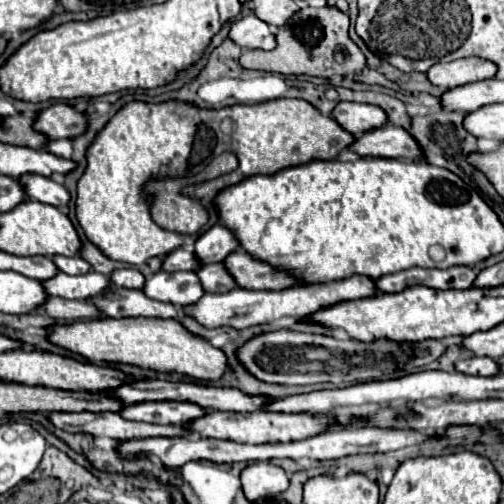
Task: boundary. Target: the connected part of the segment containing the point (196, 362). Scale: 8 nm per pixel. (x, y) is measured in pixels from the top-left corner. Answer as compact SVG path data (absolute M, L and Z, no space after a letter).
M106 318L106 320L82 320L74 324L48 326L48 340L60 348L84 356L90 362L118 362L132 364L166 374L184 374L196 380L220 380L230 366L226 354L214 348L202 336L188 332L178 320L154 320L154 318Z

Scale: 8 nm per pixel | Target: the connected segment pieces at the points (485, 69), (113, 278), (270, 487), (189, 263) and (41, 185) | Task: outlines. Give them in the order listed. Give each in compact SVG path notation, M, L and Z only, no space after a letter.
M462 58L454 62L438 62L428 70L428 80L434 86L440 86L444 90L464 86L470 82L494 78L496 64L482 60L482 58Z
M122 268L122 270L114 270L110 274L110 282L114 286L120 286L120 288L142 288L144 286L144 276L134 270L134 268Z
M252 462L242 470L242 490L250 502L272 498L288 488L288 474L270 462Z
M178 248L170 254L166 254L162 262L162 270L166 272L178 272L178 270L200 270L200 264L194 256L194 248Z
M18 176L16 180L18 184L22 184L22 190L30 200L34 198L52 206L66 206L70 200L68 190L62 184L48 180L46 176Z

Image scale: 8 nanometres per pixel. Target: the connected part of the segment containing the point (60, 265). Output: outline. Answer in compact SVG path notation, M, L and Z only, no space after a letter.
M52 256L52 260L54 260L54 266L58 270L66 272L66 274L86 274L86 272L90 272L90 264L80 256L72 256L72 258L68 258L68 256Z

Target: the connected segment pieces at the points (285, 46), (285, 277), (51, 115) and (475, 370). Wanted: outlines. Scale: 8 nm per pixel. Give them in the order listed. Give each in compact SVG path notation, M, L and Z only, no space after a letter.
M304 6L298 10L284 26L276 28L274 36L278 40L274 50L242 50L240 64L242 68L264 70L264 72L280 72L280 74L308 74L318 78L328 78L332 74L356 74L366 66L364 54L360 48L348 38L348 16L334 6L314 8Z
M236 248L234 252L230 252L230 256L226 256L224 264L240 288L284 290L284 288L290 288L296 284L296 280L290 274L278 272L272 266L254 260L242 248Z
M52 104L36 114L34 130L50 140L74 138L86 130L86 116L68 104Z
M472 356L472 358L460 358L456 362L456 370L458 372L464 372L464 374L478 374L478 376L494 376L498 372L498 366L496 366L496 360L494 358L480 358L480 356Z

